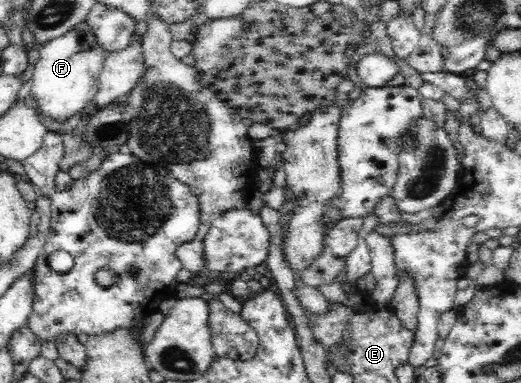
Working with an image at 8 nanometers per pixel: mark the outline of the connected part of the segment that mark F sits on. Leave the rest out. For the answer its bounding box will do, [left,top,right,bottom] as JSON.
[30,21,107,122]

